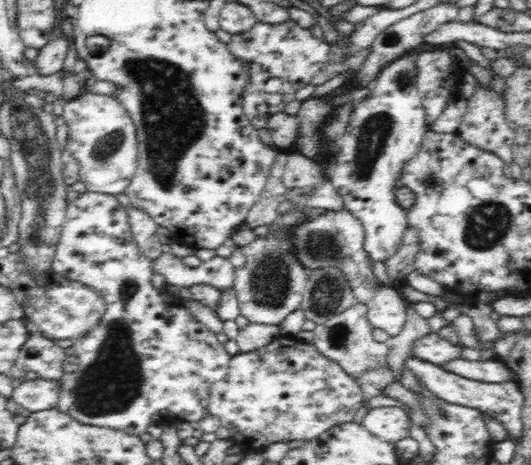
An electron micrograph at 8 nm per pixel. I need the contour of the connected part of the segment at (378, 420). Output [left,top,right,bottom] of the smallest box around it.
[362,406,413,443]

